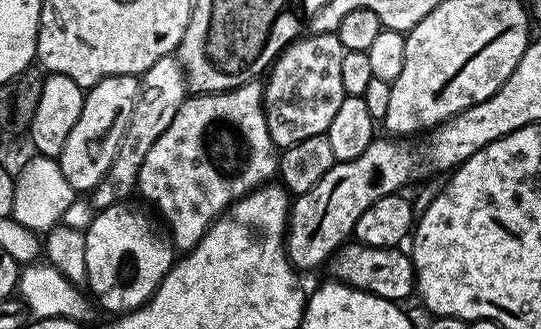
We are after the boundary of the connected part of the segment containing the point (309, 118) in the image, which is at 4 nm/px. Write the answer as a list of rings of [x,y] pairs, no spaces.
[[[305,34],[288,44],[273,61],[263,80],[265,89],[265,117],[267,130],[278,149],[284,150],[303,142],[303,138],[324,136],[328,133],[339,106],[345,101],[342,77],[343,49],[335,34]]]

